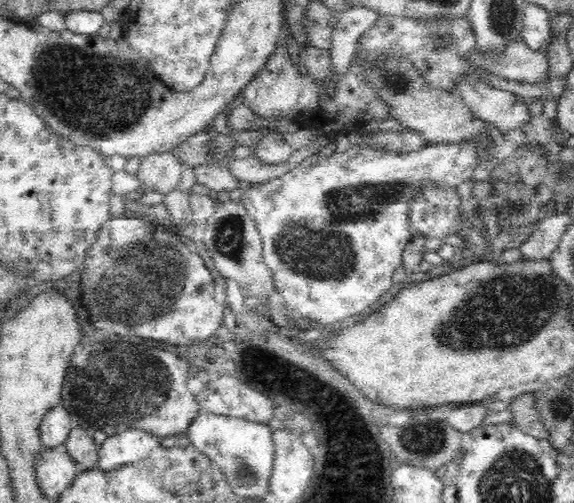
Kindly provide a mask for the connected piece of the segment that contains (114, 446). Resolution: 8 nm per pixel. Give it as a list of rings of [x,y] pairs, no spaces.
[[[131,429],[113,435],[100,447],[98,468],[118,469],[145,460],[155,449],[163,448],[161,439],[145,430]]]

